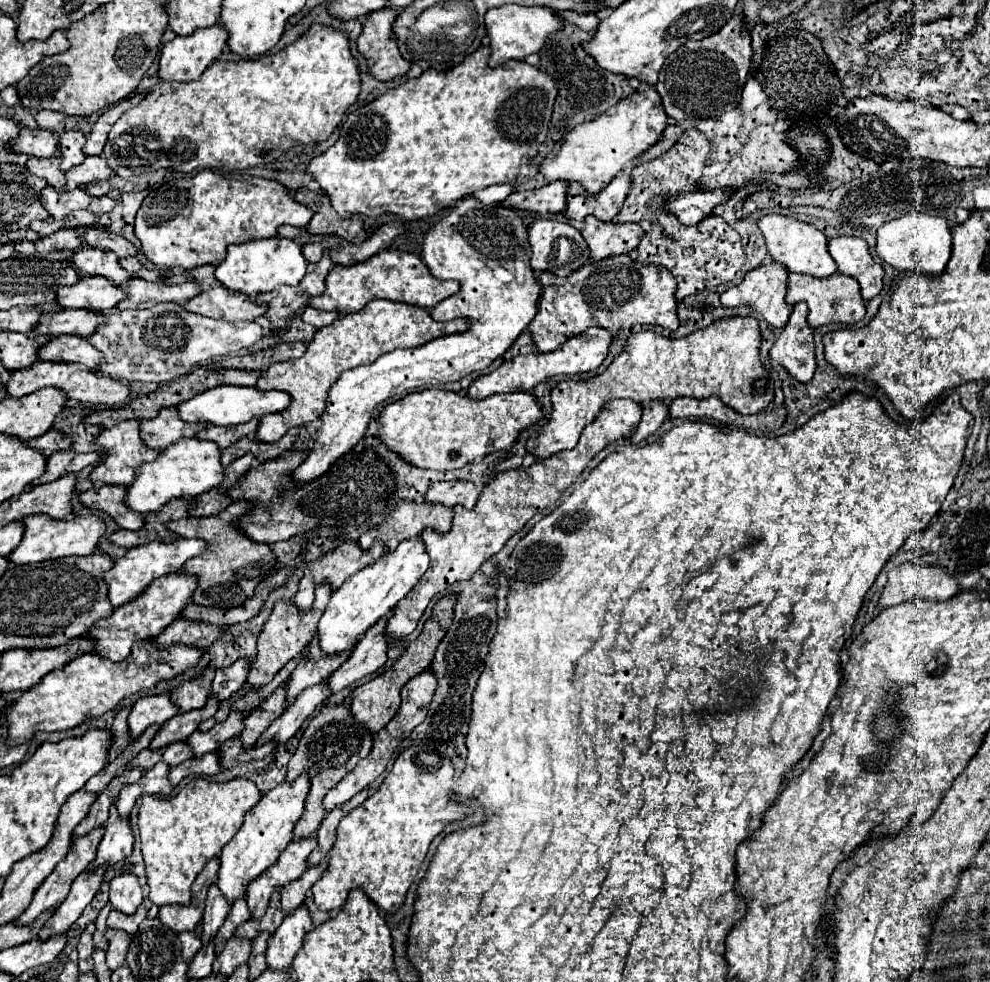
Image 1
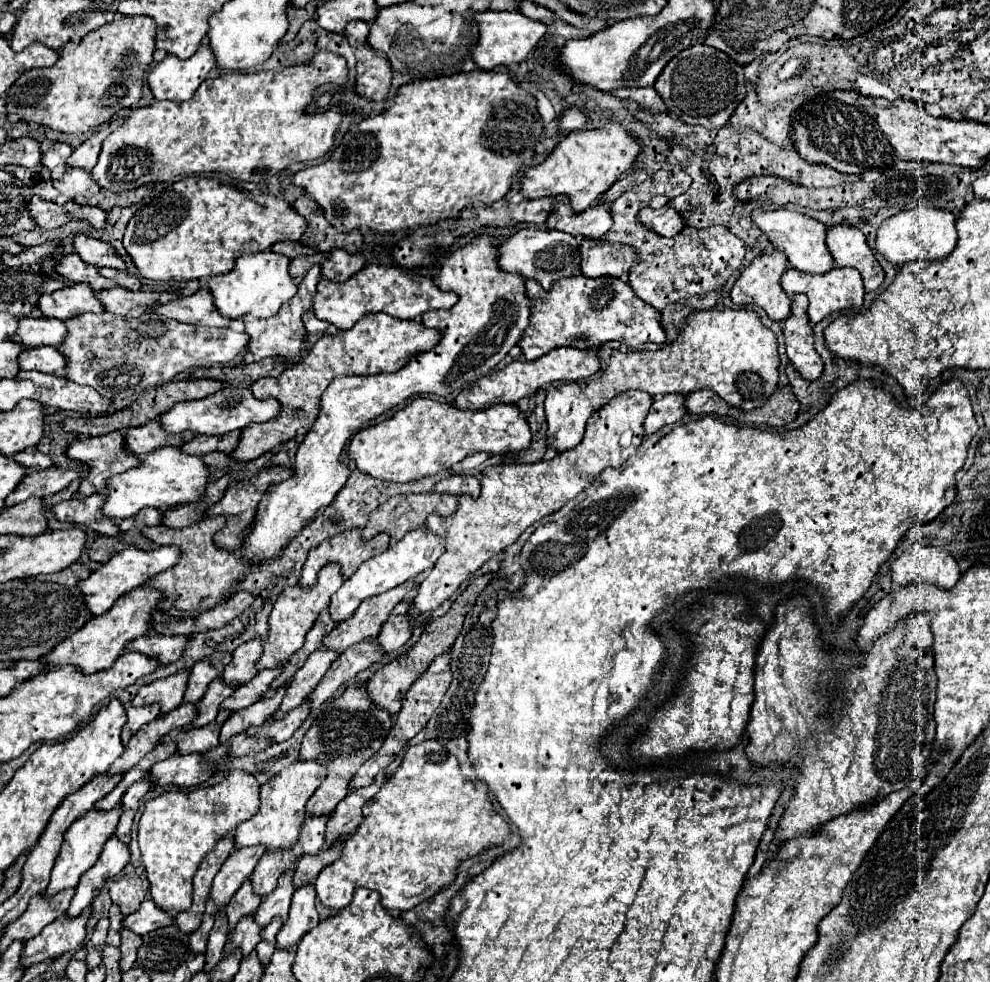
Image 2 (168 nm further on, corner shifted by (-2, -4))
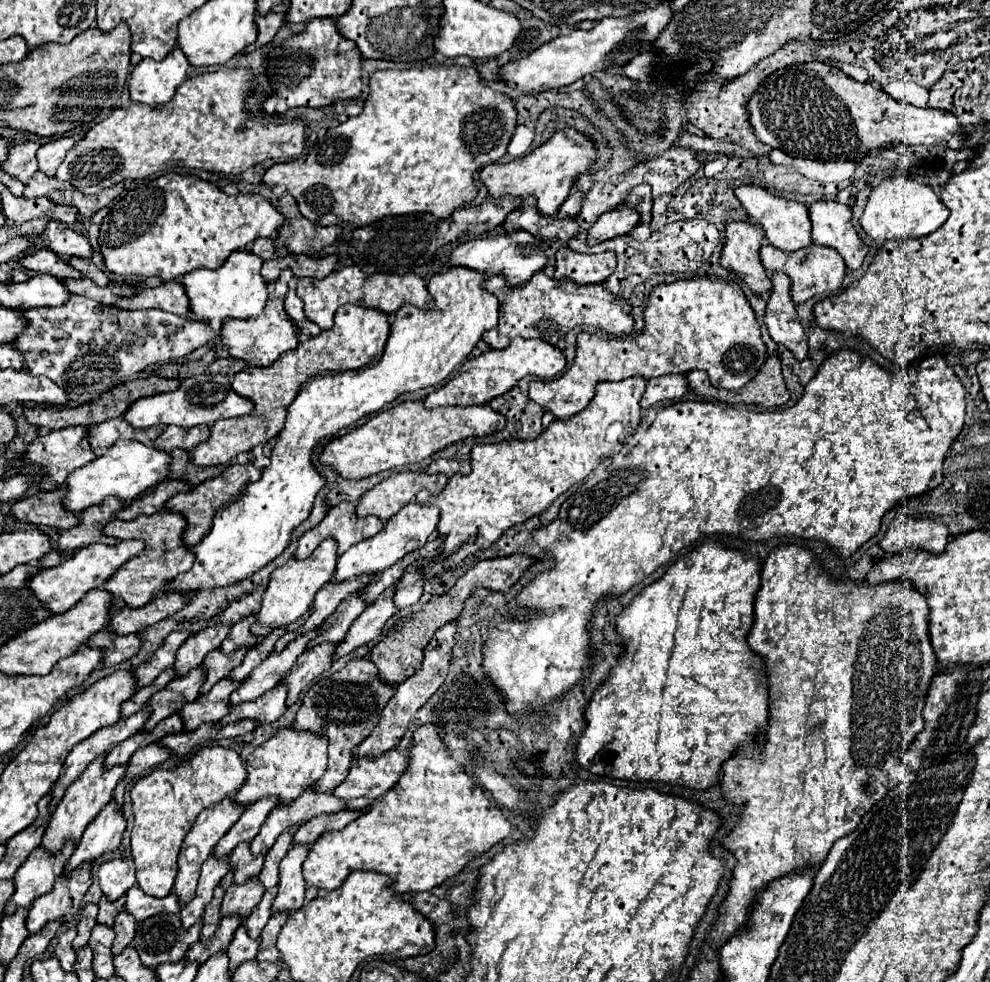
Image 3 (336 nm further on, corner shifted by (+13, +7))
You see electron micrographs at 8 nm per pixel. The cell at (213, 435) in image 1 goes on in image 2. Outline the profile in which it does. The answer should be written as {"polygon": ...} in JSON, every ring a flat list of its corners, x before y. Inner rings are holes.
{"polygon":[[196,435,190,443,184,443,180,449,188,455,206,455,210,451,216,451,218,437,206,437,206,435]]}

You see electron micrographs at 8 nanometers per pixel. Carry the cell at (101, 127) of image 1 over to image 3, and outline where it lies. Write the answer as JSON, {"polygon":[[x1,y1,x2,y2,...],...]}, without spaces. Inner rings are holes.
{"polygon":[[85,132,81,134,73,134,73,136,61,136,59,140,55,142,49,142,49,144,43,144,39,150,37,150,37,162,39,162,39,170,45,172,47,176,53,176,59,168,59,164,65,160,65,154,73,148,73,144,77,140,81,140,85,136]]}

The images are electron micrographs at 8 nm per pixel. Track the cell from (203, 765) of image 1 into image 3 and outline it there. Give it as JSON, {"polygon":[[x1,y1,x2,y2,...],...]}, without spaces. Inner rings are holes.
{"polygon":[[275,686,273,690,259,696,257,700,243,702,237,708,231,708,231,712,219,722,223,722,223,726,233,724,233,722,241,722,241,720,253,720,259,726,273,724,287,710,285,698,287,698,287,690,283,686]]}

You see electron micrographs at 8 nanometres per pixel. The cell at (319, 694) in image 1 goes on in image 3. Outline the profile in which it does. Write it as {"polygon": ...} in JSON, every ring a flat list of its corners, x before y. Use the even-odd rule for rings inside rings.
{"polygon":[[387,588,371,606,365,608,365,612,351,624,349,632,345,634,345,638,337,644,335,652,331,654,331,662,335,662,337,658,347,656,349,652,357,650,359,646,371,642,373,638,377,638,385,626,385,622,397,612,395,604,393,604,393,588]]}

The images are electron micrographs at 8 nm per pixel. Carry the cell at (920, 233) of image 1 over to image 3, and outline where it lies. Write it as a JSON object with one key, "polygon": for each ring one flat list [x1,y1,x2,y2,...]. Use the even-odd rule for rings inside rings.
{"polygon":[[893,176,883,180,877,188,873,188,869,202,865,206,865,212,861,216,861,226,865,234,879,244,885,244,887,240,895,238,921,238,945,224,949,216,949,210,943,206,943,202,935,196,931,186,919,184,907,176]]}

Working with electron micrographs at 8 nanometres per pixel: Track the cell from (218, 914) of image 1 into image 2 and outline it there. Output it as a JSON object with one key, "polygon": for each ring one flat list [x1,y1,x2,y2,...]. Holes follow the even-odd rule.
{"polygon":[[242,847,230,853,230,857,224,861,220,871,214,877,212,883,212,897,216,901,216,907,222,909,230,903,232,895,240,889,244,879,248,879,264,855,266,847]]}

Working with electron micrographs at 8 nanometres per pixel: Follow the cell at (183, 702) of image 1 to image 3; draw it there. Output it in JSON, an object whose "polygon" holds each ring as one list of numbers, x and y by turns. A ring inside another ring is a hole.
{"polygon":[[219,624,189,636,177,652,177,662,175,662,177,676,185,676,193,668,197,668,211,650,217,650,221,646,227,634,229,634,229,626]]}

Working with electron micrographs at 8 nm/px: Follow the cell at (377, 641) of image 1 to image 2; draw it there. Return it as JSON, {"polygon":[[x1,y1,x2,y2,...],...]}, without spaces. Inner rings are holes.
{"polygon":[[400,601,390,613,388,623,384,623,380,631,380,645,386,653,400,649,410,639,410,633,412,633,412,623,408,617,410,605,412,601]]}

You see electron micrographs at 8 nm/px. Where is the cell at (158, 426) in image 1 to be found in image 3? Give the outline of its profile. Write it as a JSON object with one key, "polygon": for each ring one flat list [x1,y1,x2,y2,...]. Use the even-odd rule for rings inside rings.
{"polygon":[[125,418,105,420,87,430,85,448,91,448,93,452,103,454,107,452,109,446,113,446,121,438,135,438,135,430,131,428,131,424]]}

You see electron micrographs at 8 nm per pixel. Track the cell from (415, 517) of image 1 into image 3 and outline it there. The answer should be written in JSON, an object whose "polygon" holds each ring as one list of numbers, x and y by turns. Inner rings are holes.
{"polygon":[[401,472,385,478,381,484,365,492,357,504,357,516,365,518,369,514,379,520,389,520,405,504,409,504,419,490,437,492,437,476,425,472]]}

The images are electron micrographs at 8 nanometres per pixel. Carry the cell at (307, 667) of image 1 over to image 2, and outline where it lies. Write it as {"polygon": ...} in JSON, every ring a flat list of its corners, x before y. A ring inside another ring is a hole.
{"polygon":[[410,579,408,583,402,583,400,587,394,587,392,591,384,593,384,595,376,595,370,597,368,601,364,601,354,617,346,619,340,623,340,627,332,629,326,637,324,637,324,647,328,649,336,649,336,651,346,651,350,645,366,639,366,637,376,637,382,629,382,625,388,621,390,611,396,607,396,603,400,599,404,599,414,585,418,583,418,579]]}

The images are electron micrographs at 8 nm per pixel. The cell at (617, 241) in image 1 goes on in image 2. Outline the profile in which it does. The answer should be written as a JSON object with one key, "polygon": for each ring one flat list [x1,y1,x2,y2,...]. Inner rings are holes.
{"polygon":[[594,239,580,243,580,269,584,277,622,277,636,265,636,251,624,245,610,245]]}

